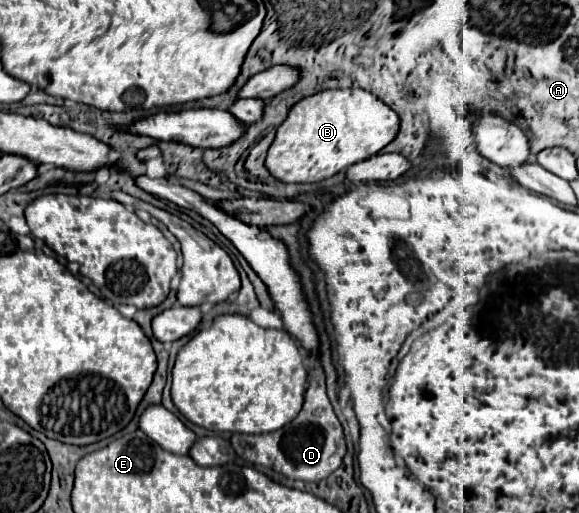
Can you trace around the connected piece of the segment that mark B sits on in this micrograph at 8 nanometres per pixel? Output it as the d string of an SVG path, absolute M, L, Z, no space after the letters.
M343 88L327 90L299 100L267 152L265 168L285 184L311 184L327 180L351 164L363 162L381 152L399 132L399 116L371 92Z

